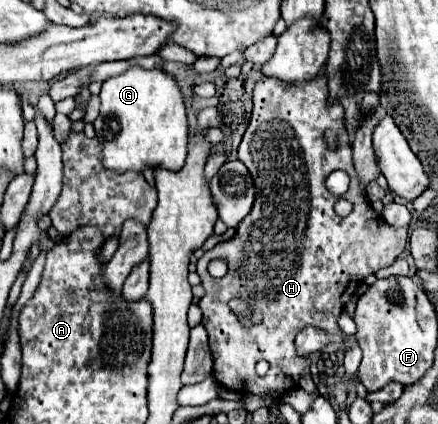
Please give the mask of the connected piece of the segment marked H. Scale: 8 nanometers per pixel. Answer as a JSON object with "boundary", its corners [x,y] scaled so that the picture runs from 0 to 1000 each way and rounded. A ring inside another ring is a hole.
{"boundary":[[[733,172],[715,191],[687,191],[687,200],[642,200],[623,182],[587,191],[573,285],[546,342],[546,375],[582,427],[582,483],[527,568],[495,573],[450,616],[450,644],[468,682],[454,715],[463,733],[459,767],[477,785],[491,851],[486,894],[500,908],[555,936],[568,927],[646,929],[674,917],[660,913],[680,910],[687,875],[710,861],[701,842],[674,828],[674,790],[701,762],[751,785],[751,818],[774,818],[790,833],[806,814],[806,800],[783,804],[769,752],[824,658],[893,625],[925,592],[934,540],[893,535],[824,465],[801,366],[801,328],[788,314],[779,248],[751,248],[751,210],[742,210]],[[747,304],[760,304],[774,323],[769,356],[756,356],[737,333]],[[765,399],[783,399],[801,417],[797,450],[783,465],[811,488],[792,512],[774,512],[760,498],[774,465],[742,441],[747,417]],[[495,606],[509,606],[523,625],[518,649],[505,658],[486,658],[473,644],[473,620]],[[537,700],[582,719],[600,738],[600,762],[559,776],[523,729],[523,710]],[[591,851],[614,856],[605,889],[591,889],[582,875]]]}

